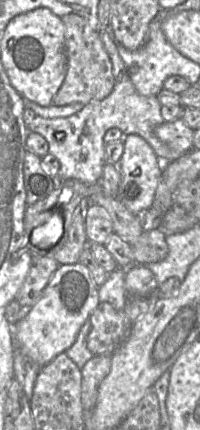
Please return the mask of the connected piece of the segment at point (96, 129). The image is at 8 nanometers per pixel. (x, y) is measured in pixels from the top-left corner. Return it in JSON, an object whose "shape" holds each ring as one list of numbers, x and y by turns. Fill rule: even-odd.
{"shape":[[112,30,102,31,100,35,112,62,115,81,112,92,103,100,84,105,79,112,71,116,49,119,36,115,33,121,26,125,29,132,38,133,46,139,48,153,58,160,57,181,75,179,86,185,97,183,107,162,104,135,110,128,118,128,124,135,139,135,164,162,175,160,184,154,170,148,157,138,154,130,165,122,161,116,162,105,156,96,143,96,137,92,119,55]]}

